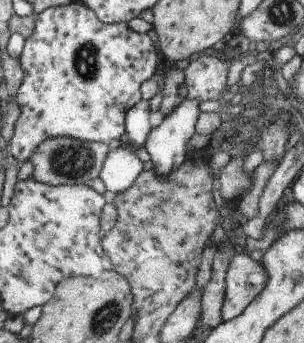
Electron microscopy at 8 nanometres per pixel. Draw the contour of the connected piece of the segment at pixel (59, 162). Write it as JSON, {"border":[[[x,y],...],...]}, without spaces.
{"border":[[[51,138],[45,140],[29,160],[33,163],[33,176],[37,181],[62,186],[67,184],[86,184],[100,177],[111,147],[103,142],[86,142],[73,138]]]}

